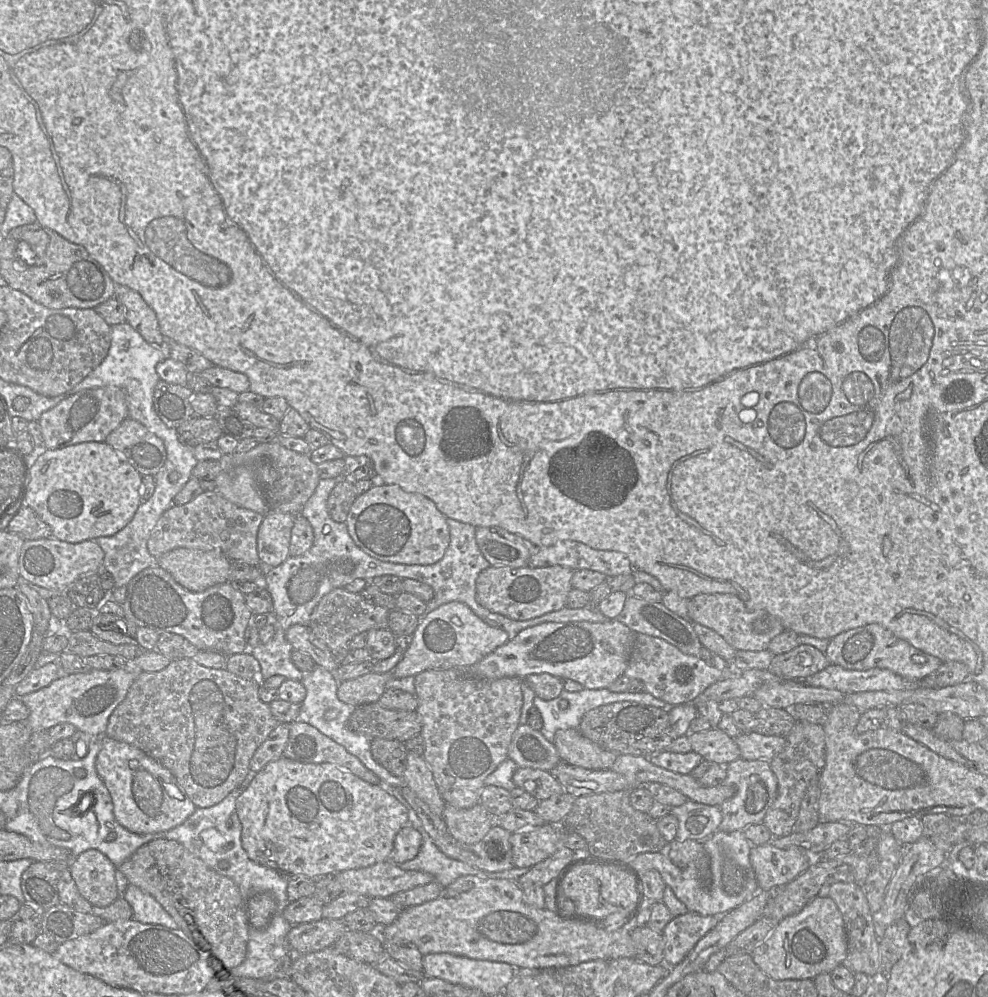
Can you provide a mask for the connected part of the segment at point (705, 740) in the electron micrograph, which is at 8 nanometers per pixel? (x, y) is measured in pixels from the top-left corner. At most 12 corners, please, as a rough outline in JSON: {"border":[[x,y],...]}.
{"border":[[719,728],[689,734],[692,751],[728,765],[740,758],[735,741]]}

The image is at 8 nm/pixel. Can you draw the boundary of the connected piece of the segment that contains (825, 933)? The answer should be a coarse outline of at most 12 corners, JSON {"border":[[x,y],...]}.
{"border":[[829,896],[780,921],[751,955],[774,980],[814,980],[847,956]]}

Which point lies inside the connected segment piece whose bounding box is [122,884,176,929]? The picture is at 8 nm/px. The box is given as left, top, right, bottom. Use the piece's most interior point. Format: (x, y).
(146, 909)

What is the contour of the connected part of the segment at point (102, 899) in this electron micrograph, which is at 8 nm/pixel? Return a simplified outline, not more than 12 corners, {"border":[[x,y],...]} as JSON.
{"border":[[100,851],[73,858],[80,896],[106,907],[118,898],[116,870]]}

